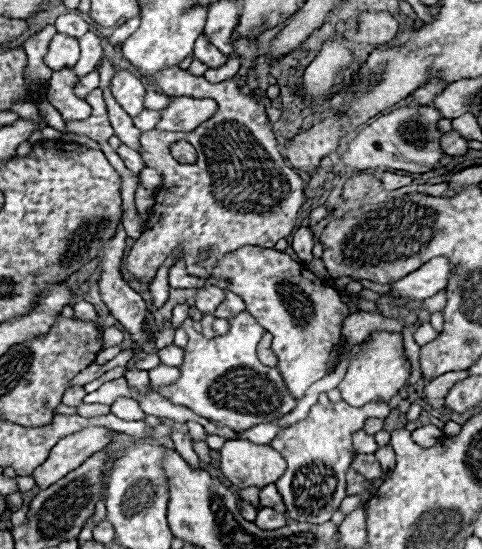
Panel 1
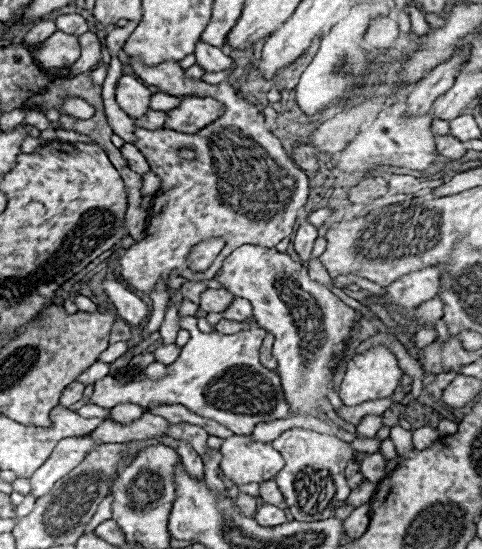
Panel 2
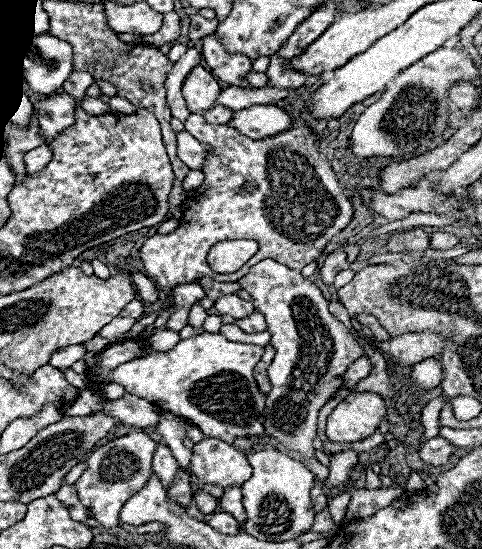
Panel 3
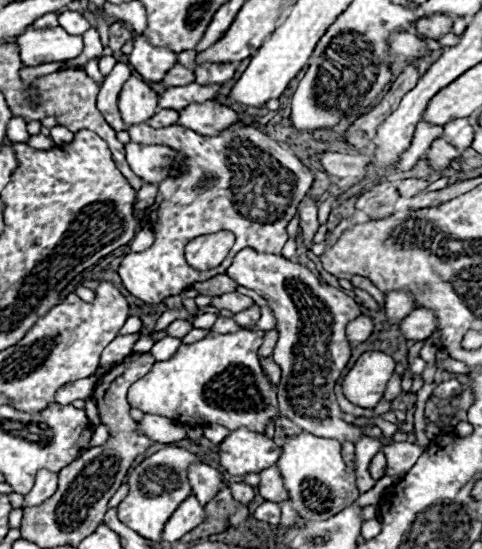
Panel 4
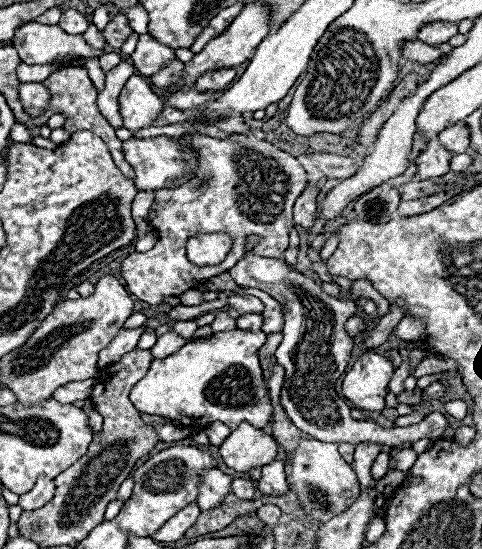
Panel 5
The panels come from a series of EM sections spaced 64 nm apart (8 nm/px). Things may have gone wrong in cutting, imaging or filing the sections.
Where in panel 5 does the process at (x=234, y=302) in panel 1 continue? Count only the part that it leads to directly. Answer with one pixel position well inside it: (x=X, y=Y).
(x=247, y=323)

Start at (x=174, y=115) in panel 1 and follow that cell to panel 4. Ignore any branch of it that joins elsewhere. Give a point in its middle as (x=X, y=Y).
(x=205, y=119)

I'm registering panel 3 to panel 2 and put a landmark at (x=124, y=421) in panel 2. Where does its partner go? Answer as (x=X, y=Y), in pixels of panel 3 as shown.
(x=108, y=398)

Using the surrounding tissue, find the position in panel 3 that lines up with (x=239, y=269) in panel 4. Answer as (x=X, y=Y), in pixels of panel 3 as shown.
(x=258, y=280)

